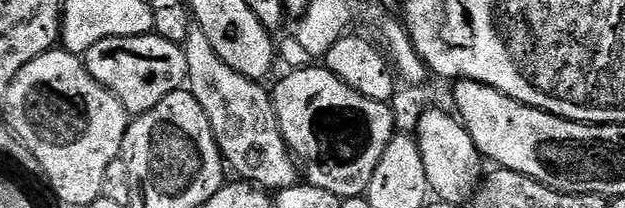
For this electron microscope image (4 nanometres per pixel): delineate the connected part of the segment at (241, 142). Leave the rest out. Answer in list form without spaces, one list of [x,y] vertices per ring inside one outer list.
[[[193,23],[190,27],[190,35],[187,36],[182,48],[187,55],[187,88],[206,112],[216,145],[220,149],[225,164],[231,170],[233,168],[241,176],[239,177],[241,180],[266,191],[279,191],[299,184],[300,169],[281,133],[271,92],[267,88],[264,89],[265,86],[261,82],[251,81],[248,77],[238,74],[218,56],[200,25]]]

